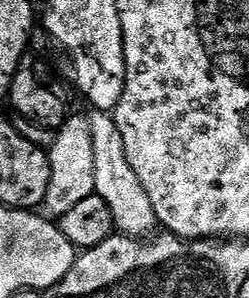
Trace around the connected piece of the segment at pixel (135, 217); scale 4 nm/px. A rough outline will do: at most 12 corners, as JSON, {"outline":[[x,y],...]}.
{"outline":[[112,113],[89,117],[95,193],[118,234],[145,239],[157,216],[127,163]]}

